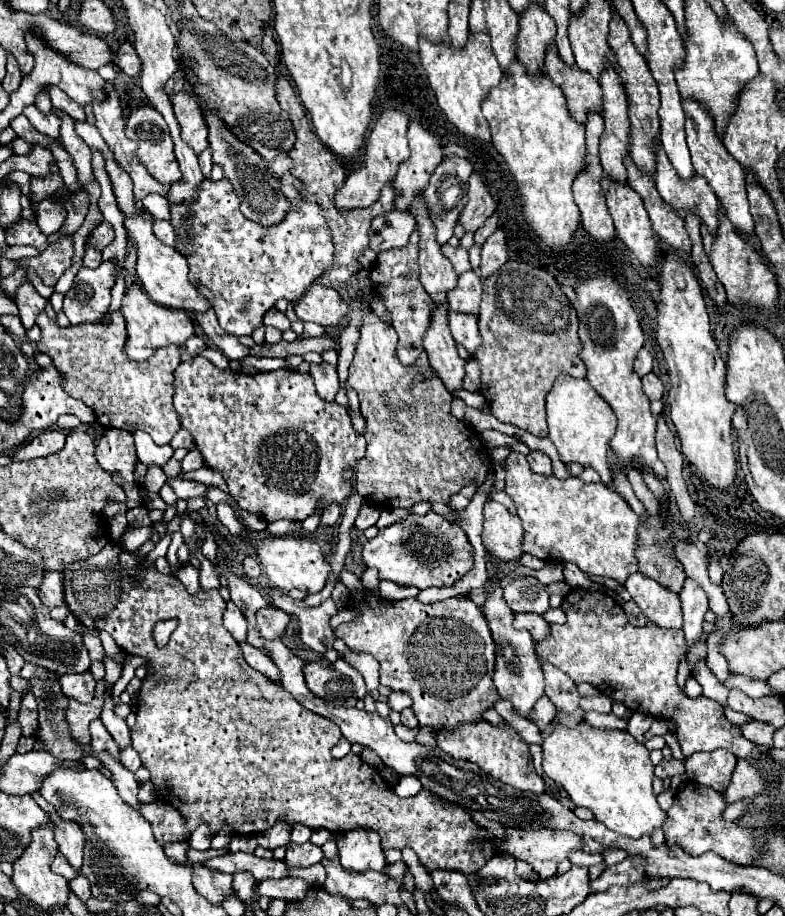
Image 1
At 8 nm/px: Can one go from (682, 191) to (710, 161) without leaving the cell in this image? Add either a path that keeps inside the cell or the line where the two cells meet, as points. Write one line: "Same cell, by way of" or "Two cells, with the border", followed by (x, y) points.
Two cells, with the border (695, 173), (707, 180), (714, 194), (718, 197), (721, 207)

